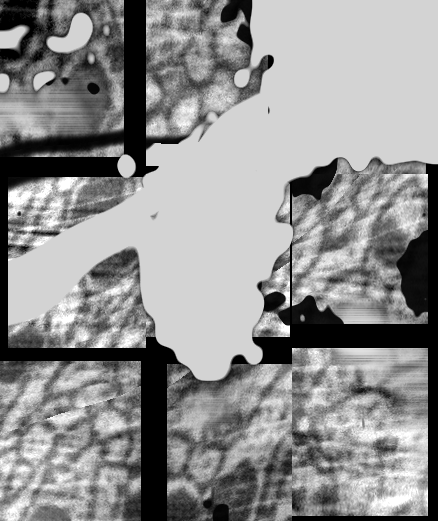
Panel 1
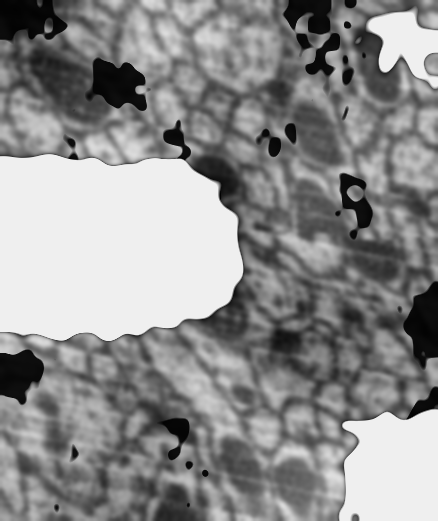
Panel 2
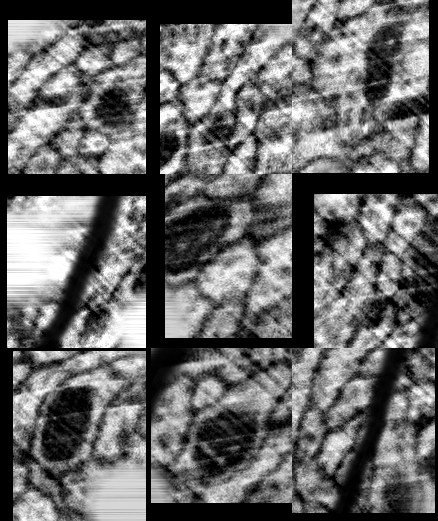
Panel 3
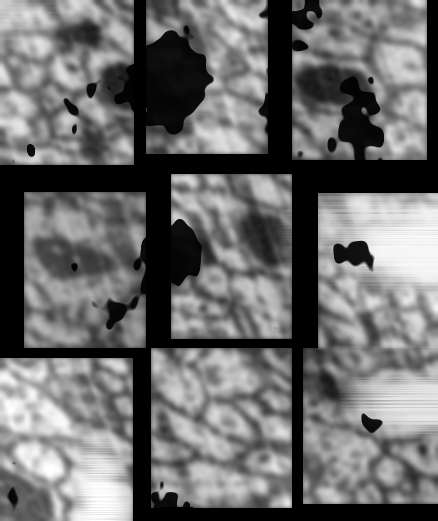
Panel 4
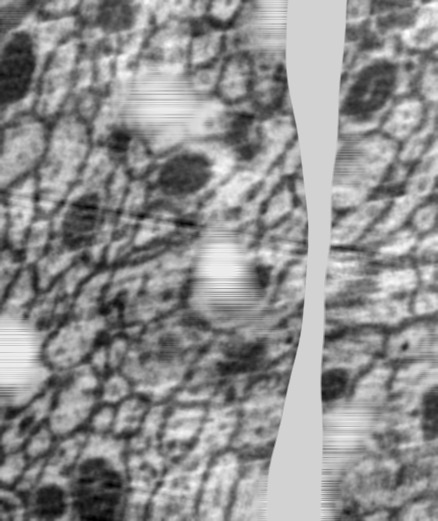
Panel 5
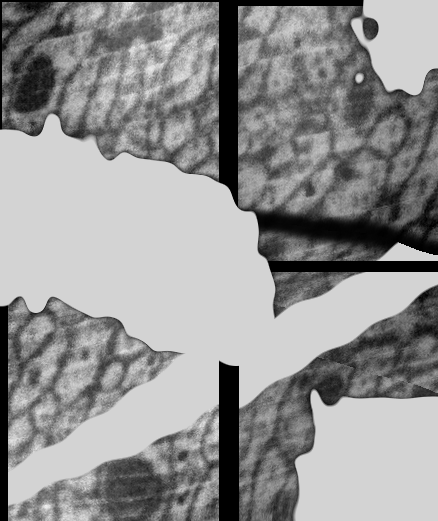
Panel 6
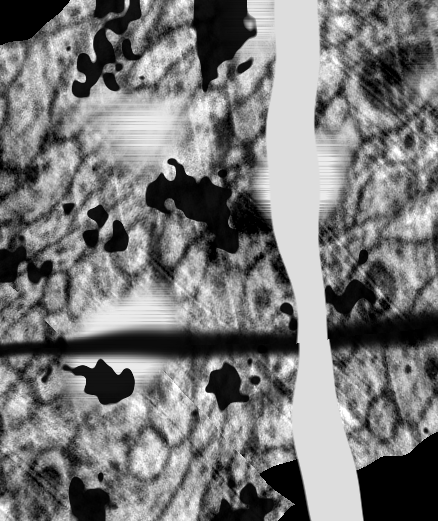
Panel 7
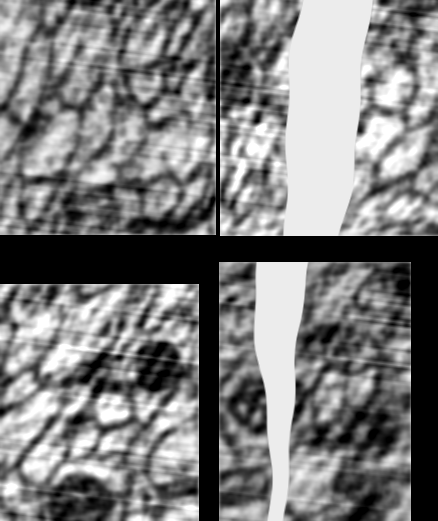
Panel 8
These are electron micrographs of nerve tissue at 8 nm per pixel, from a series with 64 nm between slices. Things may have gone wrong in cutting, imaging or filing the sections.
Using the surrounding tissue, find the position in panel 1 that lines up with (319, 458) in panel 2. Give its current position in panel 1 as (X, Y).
(126, 483)

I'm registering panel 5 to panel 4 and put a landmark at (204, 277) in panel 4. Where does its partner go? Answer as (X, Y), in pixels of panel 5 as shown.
(160, 214)

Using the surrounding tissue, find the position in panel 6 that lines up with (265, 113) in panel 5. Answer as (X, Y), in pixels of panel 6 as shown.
(301, 128)

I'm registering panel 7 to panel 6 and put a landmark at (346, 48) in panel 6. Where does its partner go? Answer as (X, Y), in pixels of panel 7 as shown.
(59, 443)

